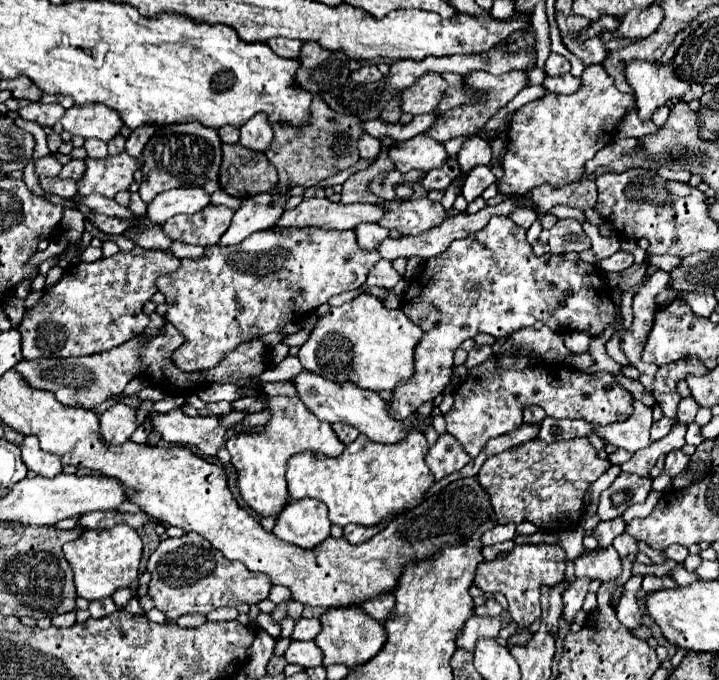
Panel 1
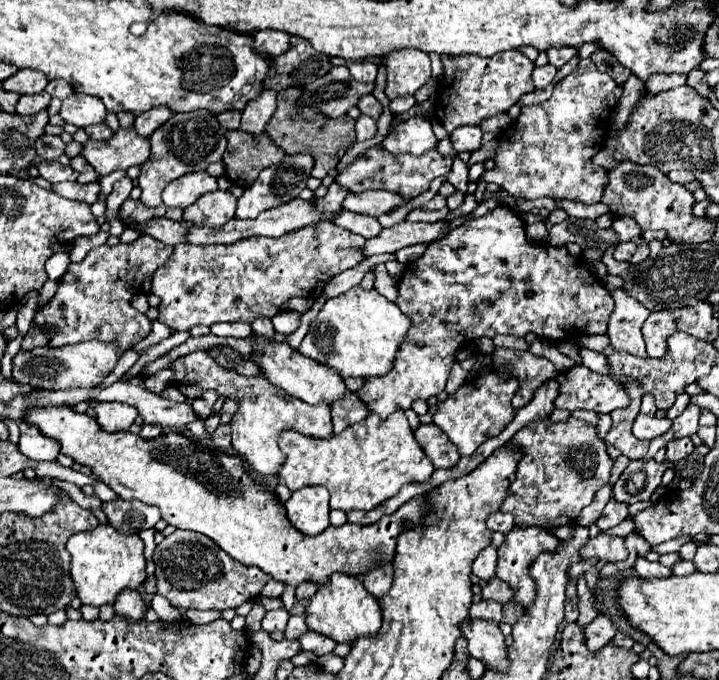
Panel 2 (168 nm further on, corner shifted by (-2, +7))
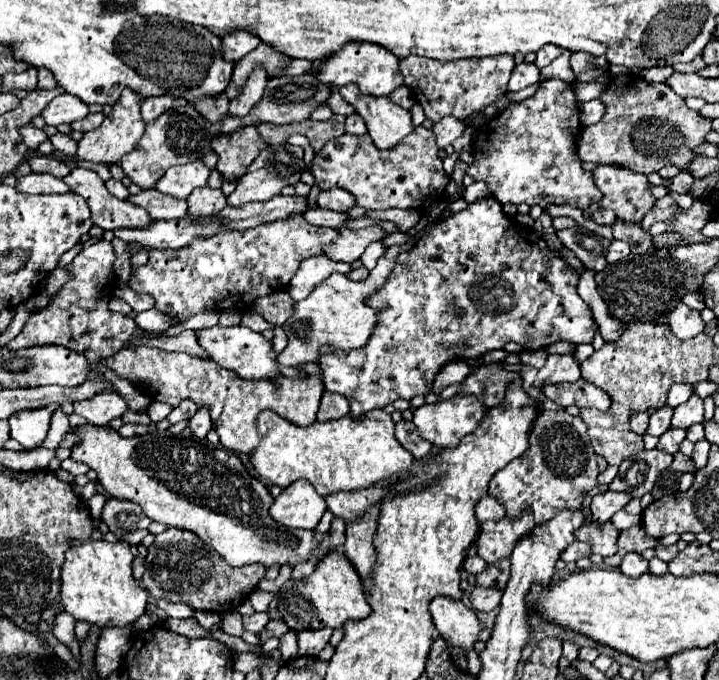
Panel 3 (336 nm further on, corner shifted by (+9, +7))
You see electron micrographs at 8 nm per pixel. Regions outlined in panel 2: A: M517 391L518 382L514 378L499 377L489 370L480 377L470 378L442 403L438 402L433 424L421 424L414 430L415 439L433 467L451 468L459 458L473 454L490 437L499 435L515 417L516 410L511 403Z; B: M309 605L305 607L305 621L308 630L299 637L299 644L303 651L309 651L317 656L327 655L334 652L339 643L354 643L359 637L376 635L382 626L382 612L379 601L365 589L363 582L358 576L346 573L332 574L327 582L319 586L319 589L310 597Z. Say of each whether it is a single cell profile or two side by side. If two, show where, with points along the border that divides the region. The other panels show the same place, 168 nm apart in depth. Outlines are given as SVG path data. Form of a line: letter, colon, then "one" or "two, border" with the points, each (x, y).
A: two, border (433, 424), (447, 437), (461, 456)
B: two, border (308, 630), (314, 630), (330, 636), (337, 644)

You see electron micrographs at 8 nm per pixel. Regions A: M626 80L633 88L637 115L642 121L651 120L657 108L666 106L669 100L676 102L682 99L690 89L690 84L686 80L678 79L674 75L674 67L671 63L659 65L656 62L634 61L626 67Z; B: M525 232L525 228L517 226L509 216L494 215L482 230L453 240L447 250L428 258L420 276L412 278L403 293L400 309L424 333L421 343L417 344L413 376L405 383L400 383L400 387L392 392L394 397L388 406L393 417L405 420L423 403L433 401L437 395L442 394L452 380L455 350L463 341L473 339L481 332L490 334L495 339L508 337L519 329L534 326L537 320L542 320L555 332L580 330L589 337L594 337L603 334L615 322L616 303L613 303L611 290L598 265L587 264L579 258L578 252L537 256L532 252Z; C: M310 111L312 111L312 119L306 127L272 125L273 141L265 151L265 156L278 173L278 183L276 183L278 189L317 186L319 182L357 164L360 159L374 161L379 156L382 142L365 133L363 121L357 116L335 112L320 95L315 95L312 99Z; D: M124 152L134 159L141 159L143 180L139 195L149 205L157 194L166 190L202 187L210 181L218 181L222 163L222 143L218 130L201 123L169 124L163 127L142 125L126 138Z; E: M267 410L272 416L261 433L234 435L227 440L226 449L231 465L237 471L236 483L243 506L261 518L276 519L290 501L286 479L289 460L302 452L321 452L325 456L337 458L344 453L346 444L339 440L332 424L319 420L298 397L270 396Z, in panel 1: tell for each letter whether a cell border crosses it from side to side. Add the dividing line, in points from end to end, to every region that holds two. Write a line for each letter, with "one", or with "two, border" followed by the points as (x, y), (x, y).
A: one
B: one
C: two, border (364, 132), (357, 140), (357, 150), (360, 158)
D: two, border (156, 127), (144, 145), (141, 158)
E: one

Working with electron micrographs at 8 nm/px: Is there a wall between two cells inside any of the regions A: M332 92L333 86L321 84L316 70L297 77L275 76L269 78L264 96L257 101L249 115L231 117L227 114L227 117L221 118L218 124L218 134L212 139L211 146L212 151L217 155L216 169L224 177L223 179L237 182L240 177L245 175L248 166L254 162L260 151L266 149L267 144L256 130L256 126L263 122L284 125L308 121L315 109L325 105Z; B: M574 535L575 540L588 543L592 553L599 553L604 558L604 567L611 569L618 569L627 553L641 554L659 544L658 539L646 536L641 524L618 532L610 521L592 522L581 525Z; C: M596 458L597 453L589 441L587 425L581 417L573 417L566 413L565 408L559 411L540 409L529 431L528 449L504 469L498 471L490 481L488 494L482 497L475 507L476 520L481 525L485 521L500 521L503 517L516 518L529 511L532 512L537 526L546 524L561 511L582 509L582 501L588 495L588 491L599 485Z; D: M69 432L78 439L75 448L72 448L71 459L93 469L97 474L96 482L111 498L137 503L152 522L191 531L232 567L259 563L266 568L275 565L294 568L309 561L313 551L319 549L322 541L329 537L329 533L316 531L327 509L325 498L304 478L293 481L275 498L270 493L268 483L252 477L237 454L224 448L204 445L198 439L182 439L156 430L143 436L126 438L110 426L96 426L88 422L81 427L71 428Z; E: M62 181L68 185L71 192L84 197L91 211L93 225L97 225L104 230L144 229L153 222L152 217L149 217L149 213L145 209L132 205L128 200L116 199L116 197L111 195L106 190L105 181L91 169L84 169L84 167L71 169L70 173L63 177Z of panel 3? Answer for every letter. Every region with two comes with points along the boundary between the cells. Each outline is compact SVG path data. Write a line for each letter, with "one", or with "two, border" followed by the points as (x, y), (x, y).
A: two, border (255, 126), (246, 124), (228, 133), (218, 133)
B: two, border (619, 532), (616, 540), (617, 551), (604, 558)
C: two, border (487, 495), (489, 494), (499, 502), (505, 516)
D: two, border (274, 497), (269, 507), (269, 514), (277, 522), (289, 528), (315, 530)
E: one

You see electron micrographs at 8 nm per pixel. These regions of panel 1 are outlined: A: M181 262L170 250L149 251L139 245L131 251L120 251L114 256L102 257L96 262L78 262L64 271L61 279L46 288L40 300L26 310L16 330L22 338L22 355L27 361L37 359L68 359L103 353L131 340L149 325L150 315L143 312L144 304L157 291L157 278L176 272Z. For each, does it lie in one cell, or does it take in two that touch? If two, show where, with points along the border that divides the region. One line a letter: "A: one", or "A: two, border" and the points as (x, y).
A: one

